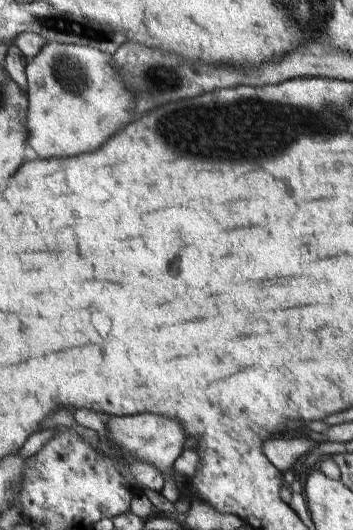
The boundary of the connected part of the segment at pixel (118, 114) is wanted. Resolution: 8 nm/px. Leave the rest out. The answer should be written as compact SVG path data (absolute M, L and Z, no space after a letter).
M48 42L25 67L26 91L30 105L27 109L27 148L30 156L44 160L64 158L99 150L108 138L115 137L124 126L135 119L134 95L128 90L112 55L92 46L64 45Z

